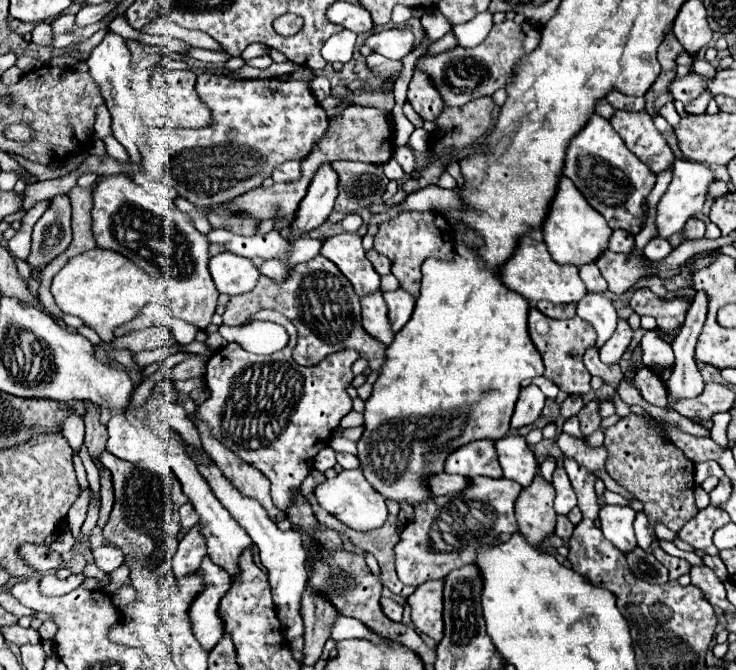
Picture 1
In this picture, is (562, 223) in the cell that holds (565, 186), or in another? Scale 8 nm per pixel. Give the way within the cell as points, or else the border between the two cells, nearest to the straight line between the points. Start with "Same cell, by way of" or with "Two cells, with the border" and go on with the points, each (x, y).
Same cell, by way of (569, 208)

